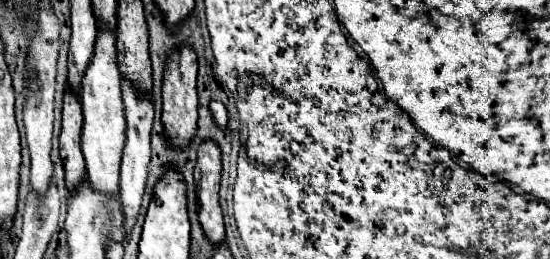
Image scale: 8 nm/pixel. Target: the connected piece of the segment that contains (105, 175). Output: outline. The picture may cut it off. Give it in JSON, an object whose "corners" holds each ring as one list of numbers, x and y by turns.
{"corners":[[97,35,93,59,81,79,81,105,83,105,83,135,81,149,87,163,89,181,95,191,105,195,119,193,119,165,125,143,125,111,121,99,121,73,117,67,115,35]]}

